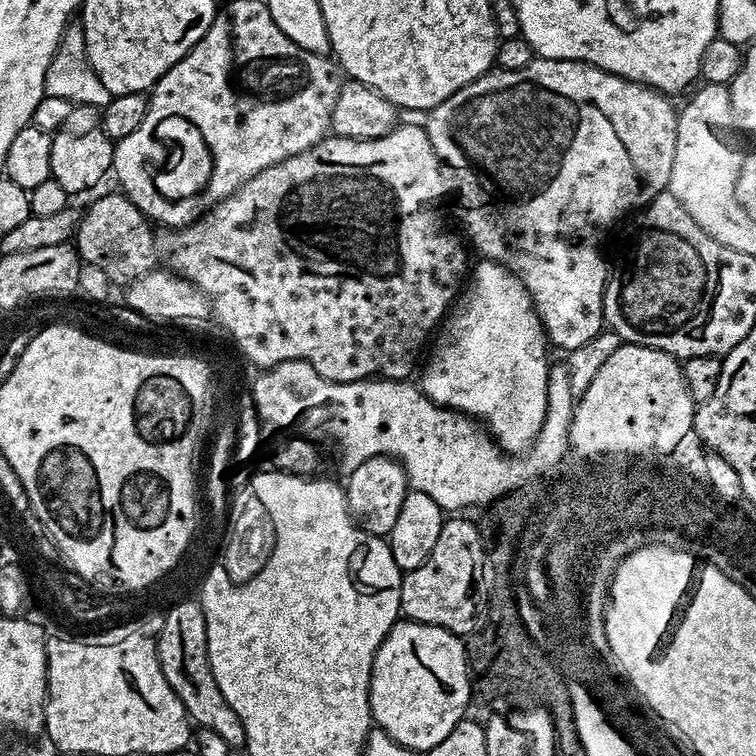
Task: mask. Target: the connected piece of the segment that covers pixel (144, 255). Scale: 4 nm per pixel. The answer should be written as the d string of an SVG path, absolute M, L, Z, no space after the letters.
M119 191L116 192L108 192L105 196L98 197L88 209L83 209L80 224L76 227L74 247L80 253L83 263L90 266L99 266L106 273L106 278L112 280L113 285L127 286L138 278L142 278L142 274L153 271L157 267L157 233L155 231L152 232L153 225L148 217L138 210L138 206L134 206L127 196Z

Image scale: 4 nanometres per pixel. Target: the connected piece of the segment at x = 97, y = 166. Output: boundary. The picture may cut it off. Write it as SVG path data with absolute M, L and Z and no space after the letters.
M73 107L70 118L52 136L50 150L51 179L68 194L84 192L92 188L104 175L112 172L112 150L114 141L104 133L100 125L101 113L95 107Z

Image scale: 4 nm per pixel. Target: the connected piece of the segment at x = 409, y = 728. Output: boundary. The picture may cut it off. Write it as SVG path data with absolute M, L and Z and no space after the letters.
M407 618L393 624L374 654L370 674L368 701L375 727L390 734L394 742L413 748L417 754L427 754L454 730L459 720L465 719L467 712L464 711L471 696L474 696L474 685L468 671L468 654L464 650L464 640L457 633Z

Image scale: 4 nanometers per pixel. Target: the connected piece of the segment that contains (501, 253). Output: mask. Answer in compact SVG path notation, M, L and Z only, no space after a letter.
M533 58L522 70L506 70L496 68L489 70L485 76L462 86L446 102L438 102L427 113L426 131L430 138L430 146L434 146L434 154L446 169L450 177L450 188L456 191L456 208L460 211L460 220L468 231L467 239L481 253L485 260L495 260L510 269L522 282L522 286L530 294L532 305L536 308L536 316L544 327L544 335L548 337L553 349L565 348L572 352L575 348L584 348L600 331L605 331L604 323L604 291L610 275L610 260L604 257L600 243L611 224L616 224L627 212L647 208L656 196L665 191L672 183L672 167L674 166L674 146L676 145L677 105L672 105L667 95L648 88L633 80L622 78L618 74L610 74L593 64L583 64L580 60L546 60Z

